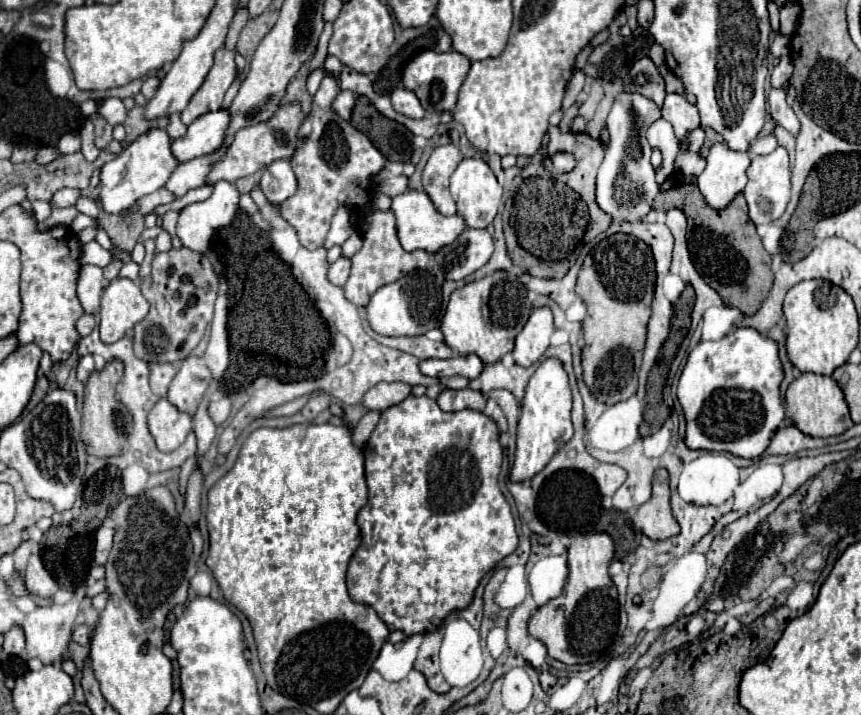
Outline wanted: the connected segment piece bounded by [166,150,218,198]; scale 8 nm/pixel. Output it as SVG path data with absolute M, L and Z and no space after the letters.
M216 150L214 154L210 154L210 156L190 160L188 164L180 164L180 166L174 170L172 178L168 180L166 188L168 188L176 198L182 198L188 190L206 184L208 166L210 166L212 162L216 162L216 156L218 156L218 150Z

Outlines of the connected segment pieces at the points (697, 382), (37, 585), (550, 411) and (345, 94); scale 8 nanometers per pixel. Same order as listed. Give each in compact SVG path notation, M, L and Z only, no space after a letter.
M738 328L718 342L698 342L688 356L676 392L686 416L686 446L690 450L714 450L730 452L740 458L758 458L786 416L780 400L780 382L782 364L778 360L778 346L758 330Z
M38 554L30 556L28 560L28 568L26 568L26 588L30 594L36 594L40 598L52 598L58 590L58 584L56 580L46 572L42 560Z
M548 358L544 360L534 376L526 386L526 394L522 400L522 414L518 420L518 434L516 434L516 456L514 466L510 470L512 482L530 480L538 474L556 450L572 438L572 422L570 422L570 408L572 408L572 394L568 386L568 376L560 366L560 360Z
M340 90L332 104L332 110L336 110L336 114L340 114L344 120L348 120L352 114L352 108L354 108L354 94L350 90Z

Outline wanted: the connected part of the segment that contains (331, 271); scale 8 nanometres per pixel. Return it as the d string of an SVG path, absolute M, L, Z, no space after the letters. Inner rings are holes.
M338 258L330 268L328 268L328 280L336 286L344 286L350 274L350 260L348 258Z

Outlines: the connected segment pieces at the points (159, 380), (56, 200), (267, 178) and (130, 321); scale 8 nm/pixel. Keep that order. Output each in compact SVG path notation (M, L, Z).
M160 362L150 364L150 388L152 388L152 392L158 396L166 396L168 384L174 378L174 374L176 374L174 364L160 364Z
M100 168L94 172L92 182L90 182L90 186L88 186L86 190L80 190L80 188L62 188L62 190L58 190L58 192L52 196L50 202L52 202L54 208L74 206L80 196L92 196L92 192L94 192L98 186L100 186Z
M276 160L272 162L260 180L262 192L266 194L268 202L282 204L286 198L290 198L296 192L296 176L290 168L288 160Z
M114 278L104 288L100 306L100 338L106 344L126 336L148 314L148 302L140 294L140 284L130 278Z

